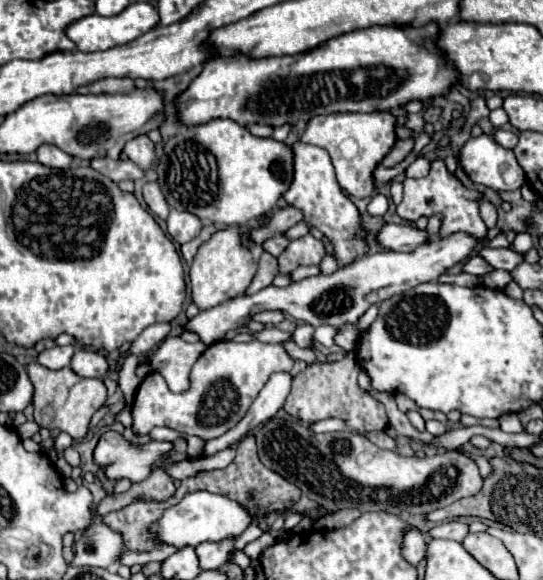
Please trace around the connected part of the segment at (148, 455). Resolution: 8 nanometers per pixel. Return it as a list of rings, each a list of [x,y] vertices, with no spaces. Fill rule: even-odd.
[[[105,432],[95,448],[95,462],[105,466],[107,478],[129,478],[131,482],[141,482],[149,476],[151,464],[161,460],[173,448],[171,442],[151,440],[145,446],[133,446],[117,432]]]

